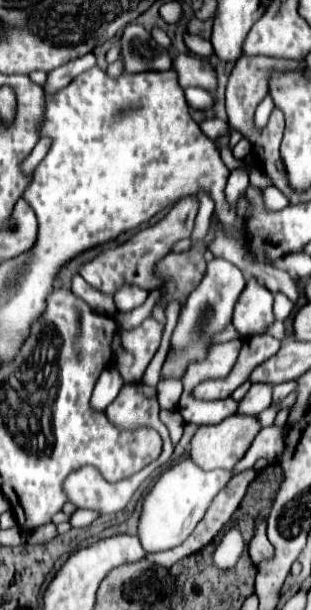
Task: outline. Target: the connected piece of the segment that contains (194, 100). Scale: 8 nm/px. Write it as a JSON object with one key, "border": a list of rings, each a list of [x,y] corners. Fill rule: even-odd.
{"border":[[[189,87],[189,89],[185,89],[185,97],[187,97],[189,107],[193,107],[193,109],[205,111],[205,109],[211,109],[211,107],[213,107],[213,97],[211,97],[211,93],[205,91],[205,89]]]}

